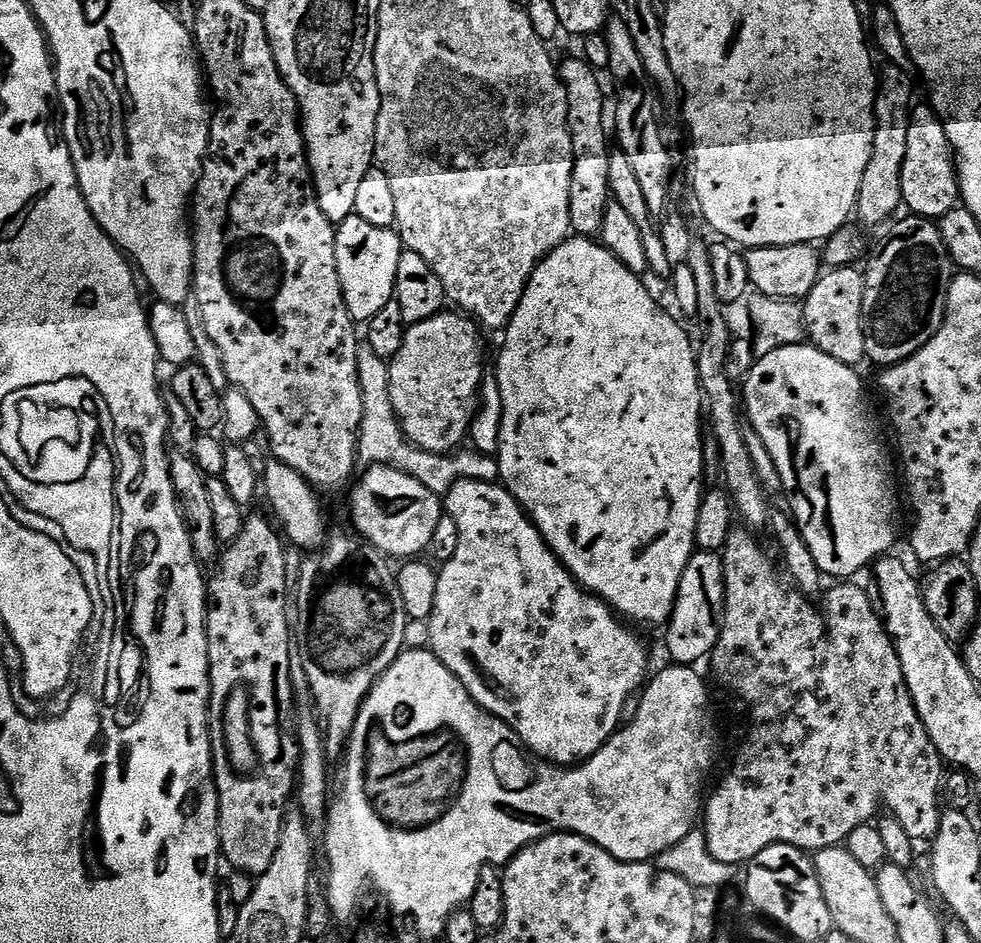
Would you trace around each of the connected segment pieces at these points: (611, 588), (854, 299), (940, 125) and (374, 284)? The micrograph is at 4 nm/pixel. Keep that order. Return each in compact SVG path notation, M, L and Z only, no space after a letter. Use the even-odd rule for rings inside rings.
M573 235L567 240L563 240L561 244L555 248L545 260L539 264L534 270L532 277L528 279L526 290L522 294L522 298L518 302L518 310L514 310L514 314L510 318L506 331L503 333L504 345L500 348L500 357L496 360L496 369L494 375L500 393L502 394L502 434L500 435L500 447L507 450L512 448L512 484L510 483L510 491L519 502L520 507L527 512L528 517L535 524L536 529L544 536L552 553L563 562L565 568L572 573L573 578L578 581L580 587L591 592L593 596L599 596L613 612L621 617L633 620L636 624L660 624L667 625L668 620L672 616L672 607L676 601L678 594L678 586L682 582L682 574L686 570L686 566L690 562L693 552L697 551L696 547L696 527L698 526L698 510L700 509L700 497L706 491L706 469L704 467L704 442L706 439L705 416L706 401L705 395L701 391L699 371L696 368L697 349L694 342L688 337L688 332L671 316L668 312L660 309L660 304L654 297L648 293L648 288L643 284L641 277L637 273L631 272L626 266L622 266L622 262L611 253L610 249L604 247L600 242L587 236Z
M856 266L846 268L833 268L825 271L819 282L810 290L810 294L805 296L802 303L804 305L804 321L808 331L807 339L812 347L830 354L830 358L838 358L838 362L860 366L866 360L866 334L864 333L864 272Z
M917 103L912 109L910 131L906 137L906 162L902 162L903 207L911 215L939 221L961 203L960 177L956 171L956 154L946 138L944 121L931 103Z
M355 214L347 216L341 224L336 225L338 278L342 286L346 310L351 314L353 321L367 322L372 320L387 303L394 299L396 279L398 278L398 258L405 250L404 243L400 241L400 234L395 227L370 226L370 222L366 222L366 218Z

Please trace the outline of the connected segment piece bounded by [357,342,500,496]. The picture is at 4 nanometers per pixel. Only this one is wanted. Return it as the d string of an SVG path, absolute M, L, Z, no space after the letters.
M367 342L361 343L358 347L358 386L362 390L362 422L357 440L357 461L363 467L371 467L373 464L395 465L441 496L447 495L451 486L458 480L482 480L495 483L500 478L498 460L493 456L483 455L475 449L466 448L450 455L422 451L416 445L409 443L390 402L388 364L382 358L378 358L378 354L374 354L374 350Z

